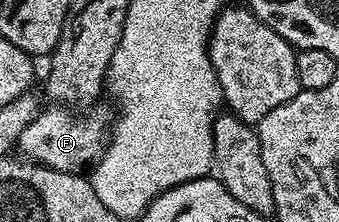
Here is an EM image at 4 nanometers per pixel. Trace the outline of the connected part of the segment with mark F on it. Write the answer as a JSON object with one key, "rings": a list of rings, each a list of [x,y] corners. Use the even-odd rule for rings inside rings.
{"rings":[[[67,108],[44,109],[34,122],[21,132],[17,150],[24,159],[38,162],[54,170],[82,171],[83,165],[94,163],[105,149],[103,126],[95,118],[78,118],[78,113]],[[23,153],[23,154],[22,154]]]}

